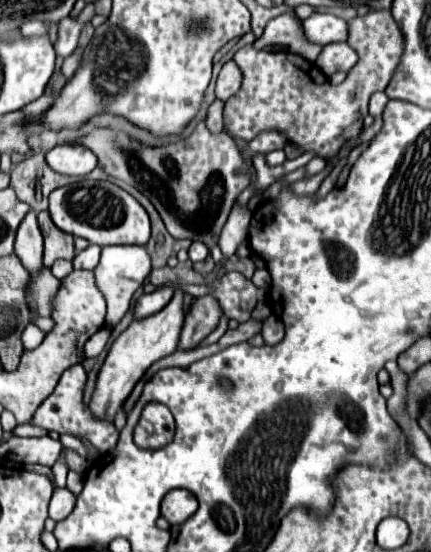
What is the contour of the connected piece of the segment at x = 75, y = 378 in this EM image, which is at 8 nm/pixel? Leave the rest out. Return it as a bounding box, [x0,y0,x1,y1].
[30,366,104,454]

